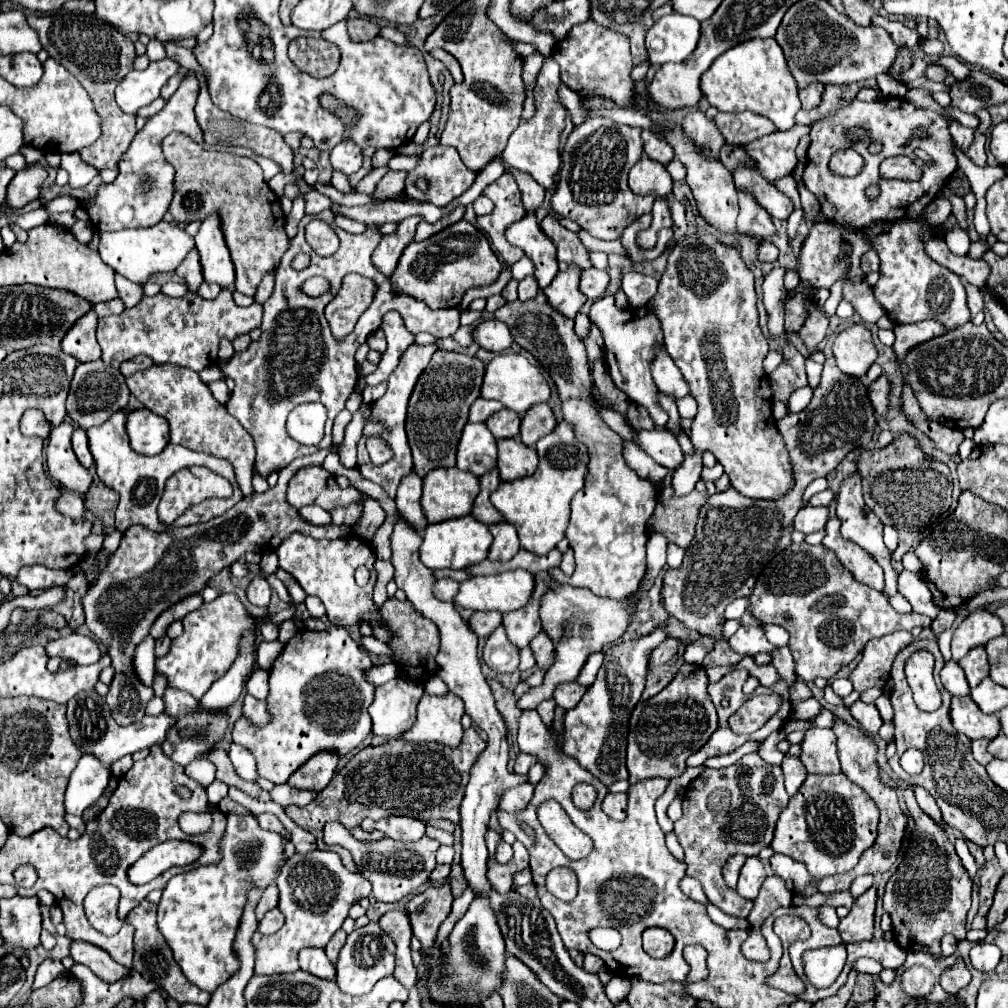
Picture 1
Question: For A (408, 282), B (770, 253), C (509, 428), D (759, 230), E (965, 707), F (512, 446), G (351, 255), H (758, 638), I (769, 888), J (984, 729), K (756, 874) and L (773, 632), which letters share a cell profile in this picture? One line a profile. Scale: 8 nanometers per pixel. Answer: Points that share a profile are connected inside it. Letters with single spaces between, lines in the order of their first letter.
A
B
C
D
E J
F
G
H
I
K
L

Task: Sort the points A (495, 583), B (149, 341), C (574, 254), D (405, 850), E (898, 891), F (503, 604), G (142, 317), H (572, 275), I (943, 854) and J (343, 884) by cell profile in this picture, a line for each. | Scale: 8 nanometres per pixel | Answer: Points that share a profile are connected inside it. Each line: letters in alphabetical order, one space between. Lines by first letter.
A F
B G
C
D
E I
H
J

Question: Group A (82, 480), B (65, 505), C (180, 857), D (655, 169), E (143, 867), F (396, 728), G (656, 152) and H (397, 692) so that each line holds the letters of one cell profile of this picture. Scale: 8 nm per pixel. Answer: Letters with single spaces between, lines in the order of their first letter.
A
B
C E
D
F H
G

